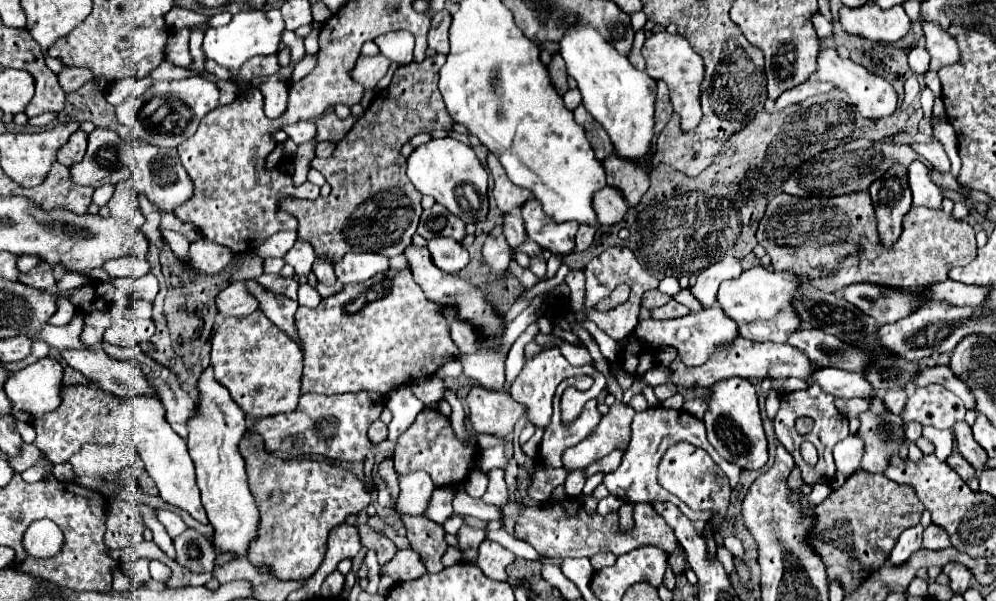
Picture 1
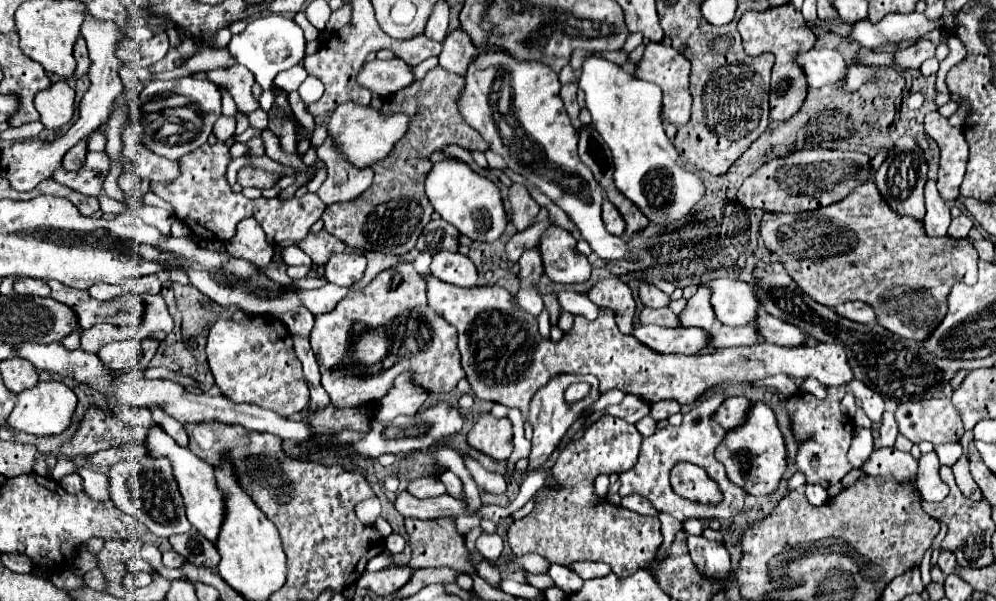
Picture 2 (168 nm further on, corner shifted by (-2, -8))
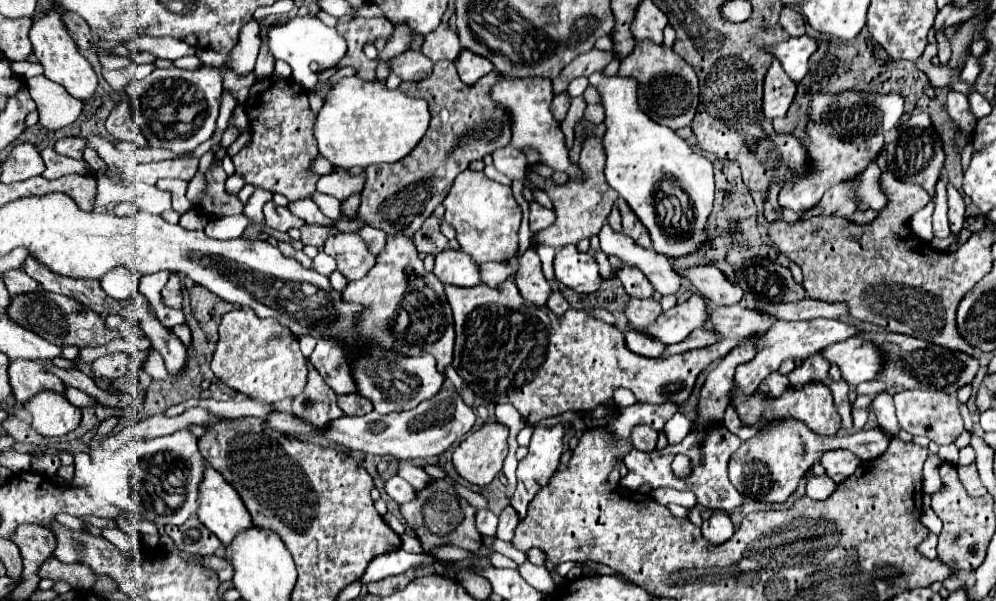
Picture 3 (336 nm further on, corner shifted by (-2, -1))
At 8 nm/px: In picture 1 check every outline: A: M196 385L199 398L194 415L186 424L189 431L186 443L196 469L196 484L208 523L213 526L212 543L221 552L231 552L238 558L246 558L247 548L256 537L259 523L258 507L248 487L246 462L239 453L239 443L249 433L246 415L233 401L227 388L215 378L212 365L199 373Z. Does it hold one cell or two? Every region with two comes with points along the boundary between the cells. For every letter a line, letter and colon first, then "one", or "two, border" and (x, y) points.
A: one

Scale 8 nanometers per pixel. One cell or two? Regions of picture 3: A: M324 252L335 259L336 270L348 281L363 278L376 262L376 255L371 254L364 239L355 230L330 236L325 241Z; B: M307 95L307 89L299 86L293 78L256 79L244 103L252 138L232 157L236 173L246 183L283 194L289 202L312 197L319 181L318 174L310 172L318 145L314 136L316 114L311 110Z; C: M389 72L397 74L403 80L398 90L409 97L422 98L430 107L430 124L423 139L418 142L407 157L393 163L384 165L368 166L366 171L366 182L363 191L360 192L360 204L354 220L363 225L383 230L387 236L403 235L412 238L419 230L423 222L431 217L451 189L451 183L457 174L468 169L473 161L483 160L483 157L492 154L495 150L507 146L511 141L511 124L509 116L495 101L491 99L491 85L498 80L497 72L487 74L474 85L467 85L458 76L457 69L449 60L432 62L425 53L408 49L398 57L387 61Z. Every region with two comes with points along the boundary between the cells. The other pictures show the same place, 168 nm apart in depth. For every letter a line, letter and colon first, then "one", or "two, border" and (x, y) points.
A: one
B: one
C: two, border (434, 63), (430, 73), (423, 79), (403, 81)

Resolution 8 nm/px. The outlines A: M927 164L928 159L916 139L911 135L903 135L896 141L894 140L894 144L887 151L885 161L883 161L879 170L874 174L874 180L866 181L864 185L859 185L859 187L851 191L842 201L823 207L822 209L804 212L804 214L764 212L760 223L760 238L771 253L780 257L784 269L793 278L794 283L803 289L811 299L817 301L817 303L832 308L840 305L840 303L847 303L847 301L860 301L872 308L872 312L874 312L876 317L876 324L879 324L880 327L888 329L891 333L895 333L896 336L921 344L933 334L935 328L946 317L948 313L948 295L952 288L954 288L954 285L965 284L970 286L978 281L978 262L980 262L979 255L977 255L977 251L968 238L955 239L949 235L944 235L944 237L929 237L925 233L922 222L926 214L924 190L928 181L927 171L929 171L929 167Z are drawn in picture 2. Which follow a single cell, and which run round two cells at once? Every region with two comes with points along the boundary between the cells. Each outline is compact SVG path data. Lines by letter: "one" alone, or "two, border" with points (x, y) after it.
A: two, border (874, 180), (873, 182), (882, 198), (892, 208), (897, 212), (917, 218), (921, 222)

